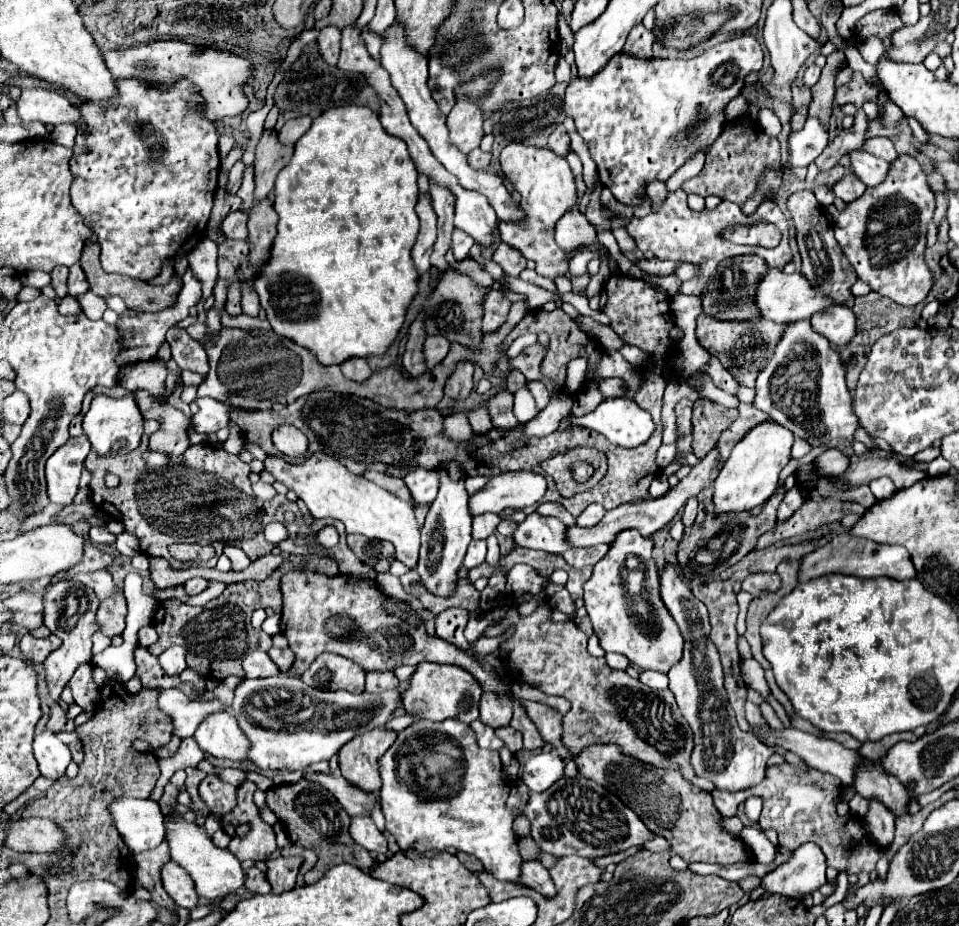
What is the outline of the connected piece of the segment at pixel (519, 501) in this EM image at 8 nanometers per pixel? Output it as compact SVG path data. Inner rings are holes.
M506 471L492 477L484 489L470 497L470 513L496 513L502 509L524 509L538 503L546 493L546 479L534 471Z

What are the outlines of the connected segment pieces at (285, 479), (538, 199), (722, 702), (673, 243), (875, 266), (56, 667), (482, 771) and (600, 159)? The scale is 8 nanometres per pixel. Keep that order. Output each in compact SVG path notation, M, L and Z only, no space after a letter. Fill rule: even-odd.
M320 451L304 459L300 465L290 465L282 457L266 455L264 469L272 473L276 481L294 491L306 503L312 517L340 519L346 525L346 533L360 533L368 539L392 541L396 547L396 559L412 569L416 567L420 549L420 527L414 519L414 505L410 505L408 501L394 497L392 493L362 475L350 473L344 465L340 465L338 459Z
M510 143L500 153L500 165L506 179L520 193L520 206L525 213L522 221L500 223L498 229L502 233L502 241L510 247L520 249L520 253L528 259L536 261L536 273L548 279L562 277L568 271L566 253L558 249L554 243L554 223L570 209L576 201L576 185L574 175L564 157L558 157L548 147L534 147L524 143Z
M666 563L660 569L660 597L684 637L684 657L668 671L670 691L676 695L676 703L694 733L692 767L698 777L704 777L722 791L744 791L760 785L764 781L764 771L770 755L770 747L760 743L752 733L740 731L734 711L728 703L724 689L724 675L718 659L716 647L710 643L710 623L708 611L702 601L698 601L690 587L680 579L674 565Z
M682 189L670 191L666 195L666 199L662 201L658 211L650 211L646 217L632 217L632 219L622 219L622 221L624 221L626 231L632 235L632 239L636 241L640 251L652 251L654 257L658 257L658 259L672 259L672 261L702 265L700 275L690 279L690 281L686 281L686 283L682 283L682 287L680 287L680 293L684 293L684 295L702 295L708 277L716 271L718 263L722 259L726 259L726 257L734 257L734 255L742 255L742 253L756 253L770 267L778 267L778 269L792 259L790 247L788 247L788 221L786 221L784 213L776 205L774 205L772 213L774 213L772 215L772 223L782 231L782 241L774 249L756 247L756 245L736 245L732 241L726 241L720 235L720 231L726 229L732 223L742 223L744 221L744 217L740 215L738 207L734 203L730 203L730 201L722 201L716 209L704 209L702 213L694 213L686 205L686 193Z
M900 155L890 165L886 181L874 189L866 189L858 201L848 203L834 225L836 241L856 269L858 279L900 305L920 303L932 287L932 273L924 263L924 247L926 227L932 221L934 207L936 197L926 183L922 167L914 157Z
M58 581L48 587L44 593L44 625L62 639L62 647L56 649L46 657L42 663L46 669L46 685L48 685L48 695L54 701L60 701L60 693L66 687L70 675L76 671L80 663L86 663L92 659L92 633L98 629L96 627L96 609L98 609L98 599L92 589L86 589L84 585L78 585L78 581Z
M446 719L440 723L414 721L410 727L398 733L394 745L378 761L382 787L380 805L386 819L386 831L396 839L402 851L444 851L454 847L456 851L478 857L486 871L496 879L518 883L522 857L518 853L516 837L512 833L512 813L506 809L510 787L504 781L502 763L498 751L480 749L470 725L458 719ZM406 741L424 741L432 745L430 755L424 759L420 753L406 753ZM400 761L406 761L406 769L400 771ZM452 761L446 769L442 763L442 777L430 779L428 771L420 771L418 763L442 763Z
M740 35L740 37L734 37L734 39L726 39L726 41L718 43L718 45L714 45L712 49L704 51L702 55L698 55L698 57L694 57L694 59L688 59L688 61L682 61L682 59L676 59L676 61L668 61L668 59L640 59L640 57L634 57L634 55L628 55L628 53L618 53L618 55L614 55L614 57L606 63L606 67L604 67L602 71L596 73L596 77L578 77L578 75L573 77L571 67L565 61L564 57L560 57L554 73L557 82L565 82L568 84L568 87L566 87L566 95L564 95L564 111L566 111L566 115L570 115L570 117L576 121L576 129L578 129L580 137L584 139L584 143L586 143L586 147L588 147L588 151L590 151L590 157L592 157L592 159L596 161L596 165L598 165L598 177L600 177L602 185L608 187L608 189L614 193L614 197L616 197L618 201L622 201L622 203L638 203L638 199L640 199L640 195L644 193L648 181L652 181L652 179L666 181L666 179L668 179L678 167L682 167L700 147L708 149L708 147L716 141L716 137L720 135L720 131L722 131L722 127L724 127L724 123L726 123L726 119L724 119L724 105L726 105L730 99L734 99L736 95L740 95L740 91L742 91L742 87L744 87L744 77L746 77L750 71L760 71L760 69L762 69L762 59L764 59L764 57L762 57L762 47L760 47L760 43L758 43L754 37L744 37L744 35Z

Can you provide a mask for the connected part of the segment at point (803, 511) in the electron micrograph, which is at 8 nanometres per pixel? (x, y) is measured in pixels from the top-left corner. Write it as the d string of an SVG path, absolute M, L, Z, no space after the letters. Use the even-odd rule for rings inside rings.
M824 497L822 501L804 501L802 507L790 519L776 521L774 529L766 531L758 539L758 545L754 547L754 551L764 551L770 545L784 541L784 539L802 537L824 523L840 521L846 513L864 513L864 511L866 509L858 503L838 501L838 499L830 499L830 497Z

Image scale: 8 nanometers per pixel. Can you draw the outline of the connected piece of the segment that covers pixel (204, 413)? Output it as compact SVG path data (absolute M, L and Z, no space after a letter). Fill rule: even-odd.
M206 397L204 401L200 401L200 411L196 413L196 417L192 417L190 425L200 433L218 431L222 427L228 427L230 413L234 411L242 411L242 409L234 409L234 405L226 405L224 401L214 401Z

